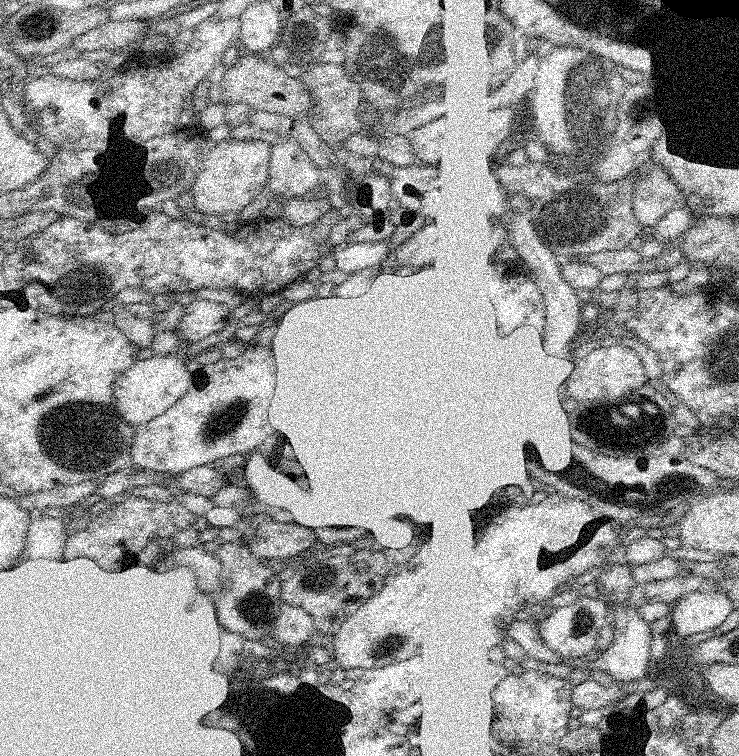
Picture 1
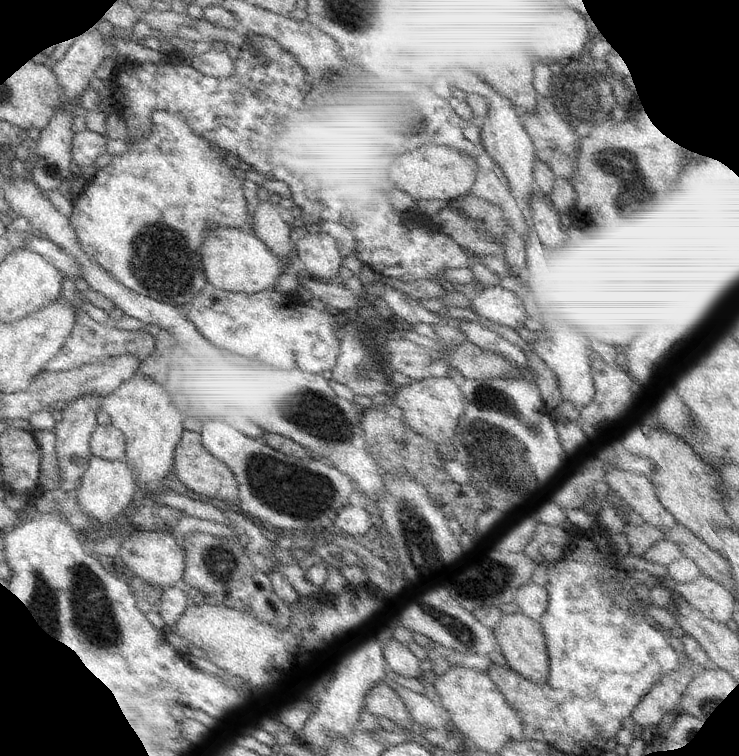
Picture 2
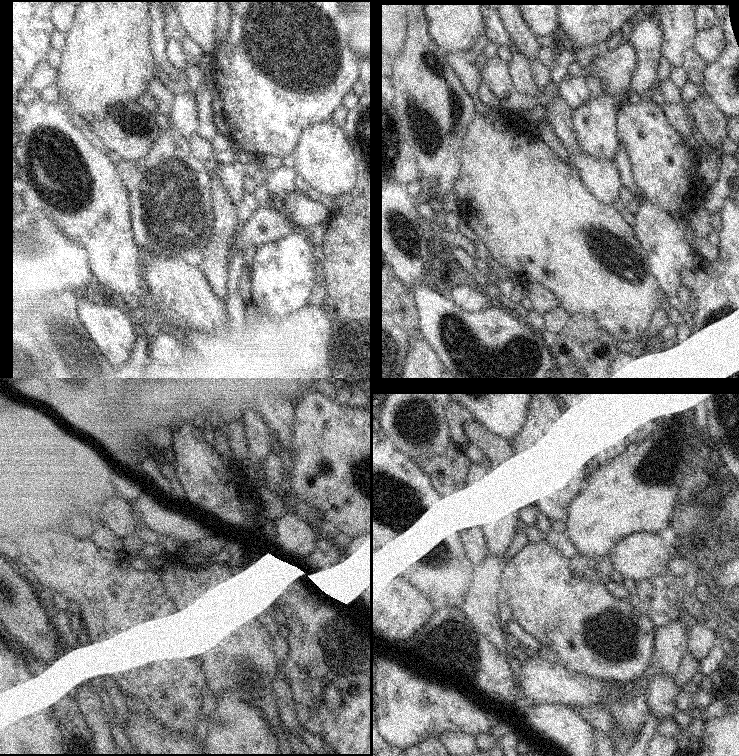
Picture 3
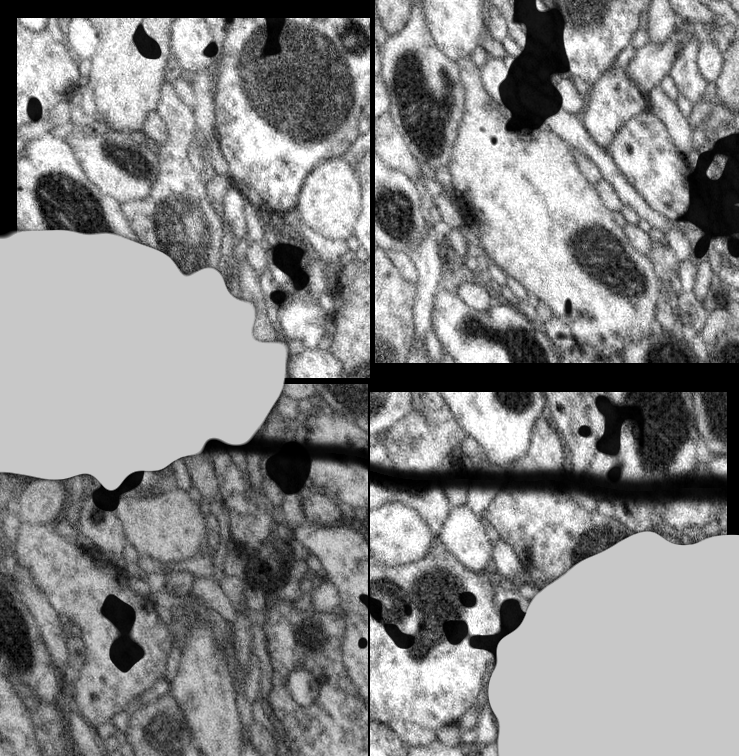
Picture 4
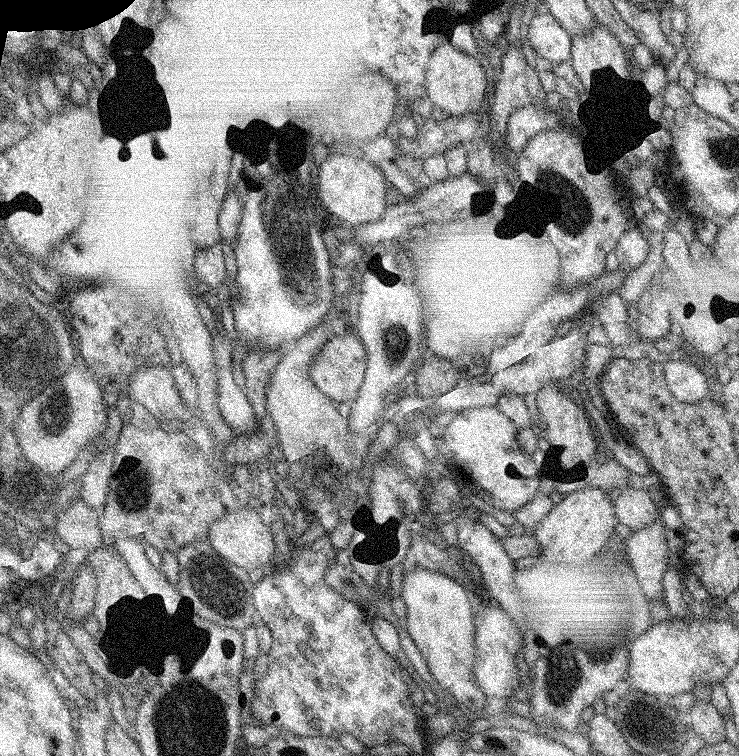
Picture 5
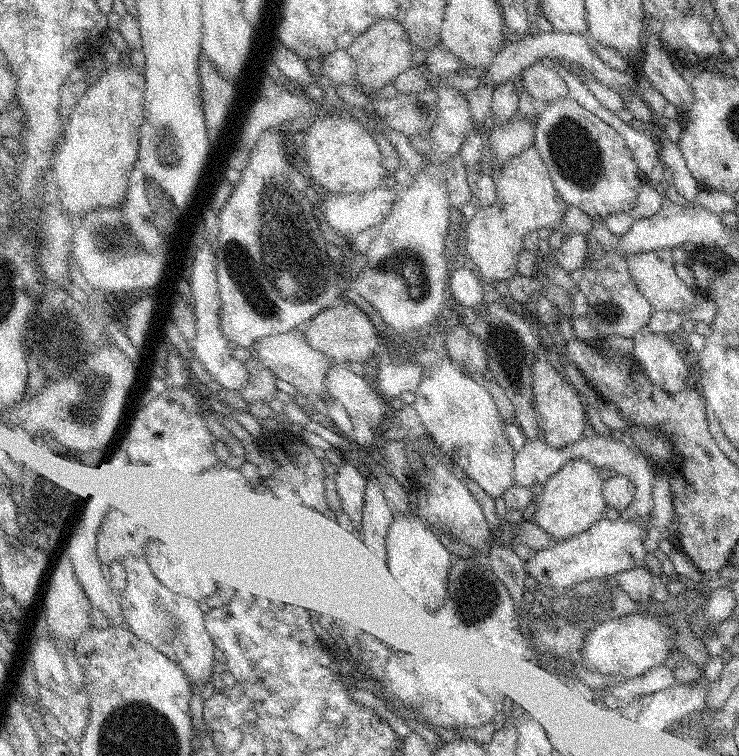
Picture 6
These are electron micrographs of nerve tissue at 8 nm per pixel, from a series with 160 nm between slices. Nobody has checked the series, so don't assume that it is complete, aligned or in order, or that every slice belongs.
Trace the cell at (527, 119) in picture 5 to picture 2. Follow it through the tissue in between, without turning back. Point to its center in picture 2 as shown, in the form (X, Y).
(384, 700)

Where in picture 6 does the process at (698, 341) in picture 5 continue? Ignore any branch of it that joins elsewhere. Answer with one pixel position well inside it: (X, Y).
(652, 272)

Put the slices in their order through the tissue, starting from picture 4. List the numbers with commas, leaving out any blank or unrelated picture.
4, 3, 1, 2, 6, 5

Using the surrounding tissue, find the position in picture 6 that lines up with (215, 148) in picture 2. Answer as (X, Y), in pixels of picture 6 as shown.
(345, 695)

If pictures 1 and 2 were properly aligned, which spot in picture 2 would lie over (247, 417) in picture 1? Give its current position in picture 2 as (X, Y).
(294, 351)

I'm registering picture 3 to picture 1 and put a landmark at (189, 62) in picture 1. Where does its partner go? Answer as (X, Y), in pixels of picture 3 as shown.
(85, 578)

